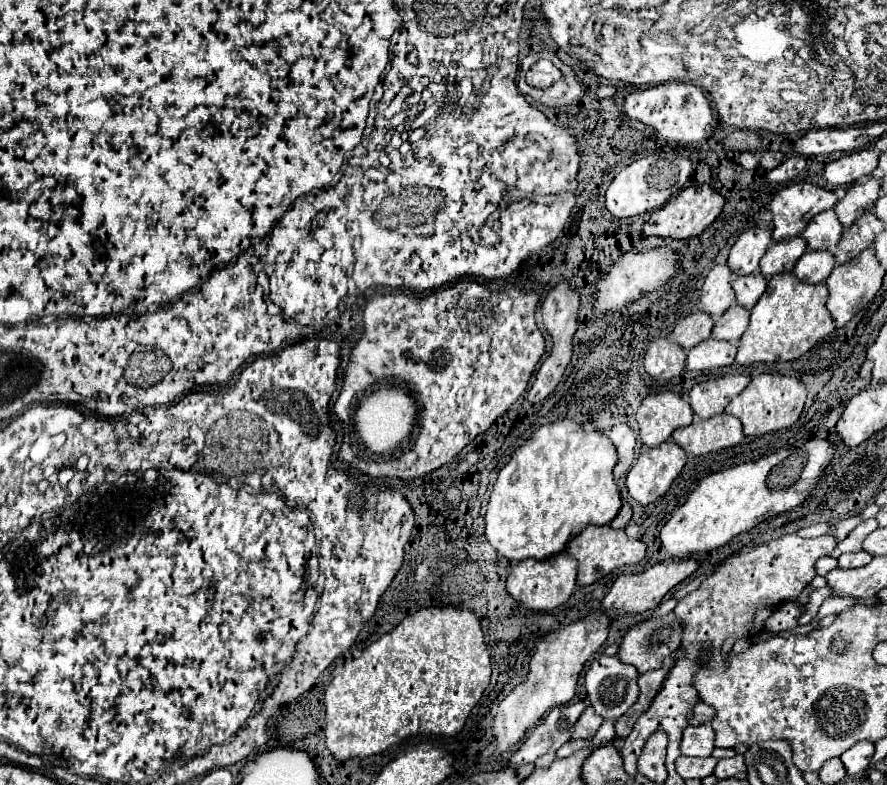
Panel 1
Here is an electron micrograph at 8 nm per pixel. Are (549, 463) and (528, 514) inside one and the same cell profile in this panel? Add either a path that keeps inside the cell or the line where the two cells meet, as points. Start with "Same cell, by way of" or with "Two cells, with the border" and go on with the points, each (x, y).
Same cell, by way of (530, 485)

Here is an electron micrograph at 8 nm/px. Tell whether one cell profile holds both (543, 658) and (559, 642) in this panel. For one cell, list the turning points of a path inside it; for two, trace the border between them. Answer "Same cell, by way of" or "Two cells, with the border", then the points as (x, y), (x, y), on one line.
Same cell, by way of (551, 651)

